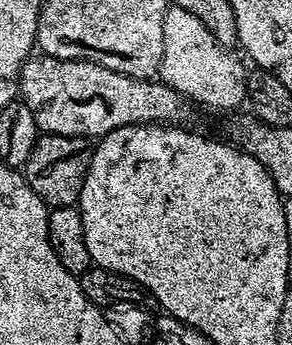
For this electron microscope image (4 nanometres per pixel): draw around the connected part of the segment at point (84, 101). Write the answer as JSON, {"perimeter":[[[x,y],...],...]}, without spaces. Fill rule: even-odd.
{"perimeter":[[[43,53],[33,54],[25,59],[20,71],[19,98],[34,113],[34,121],[41,132],[49,135],[65,135],[66,137],[82,137],[88,139],[103,137],[114,129],[134,125],[135,123],[175,124],[184,115],[186,99],[175,89],[161,81],[152,79],[135,79],[122,73],[114,73],[114,69],[106,69],[94,61],[85,59],[55,59]]]}

